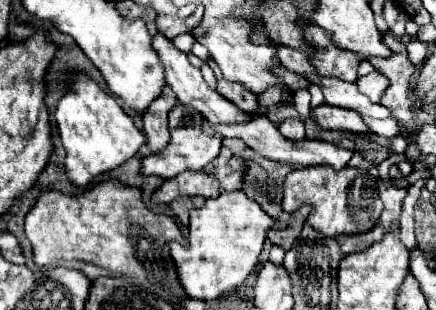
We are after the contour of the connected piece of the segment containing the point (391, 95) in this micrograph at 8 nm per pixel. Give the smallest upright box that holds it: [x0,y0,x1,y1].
[367,31,419,131]

